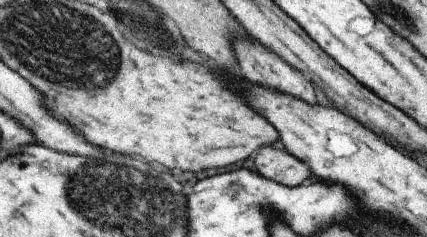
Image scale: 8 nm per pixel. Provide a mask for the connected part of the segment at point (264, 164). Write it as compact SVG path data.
M271 145L261 146L253 157L255 171L267 179L277 183L293 187L309 179L310 167L294 155L272 147Z

